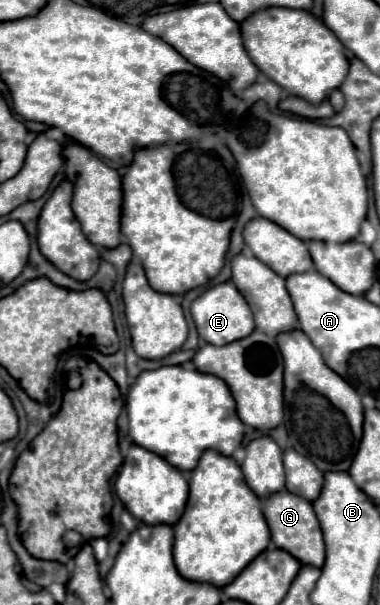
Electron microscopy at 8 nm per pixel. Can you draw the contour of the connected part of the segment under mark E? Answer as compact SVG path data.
M231 281L213 285L207 291L203 291L191 303L191 317L195 321L195 327L197 327L199 337L203 341L211 343L211 345L227 345L227 343L233 343L237 339L247 337L255 329L253 313L249 311L249 305L245 303L245 299L241 299L241 293L237 291L237 287L233 287Z

